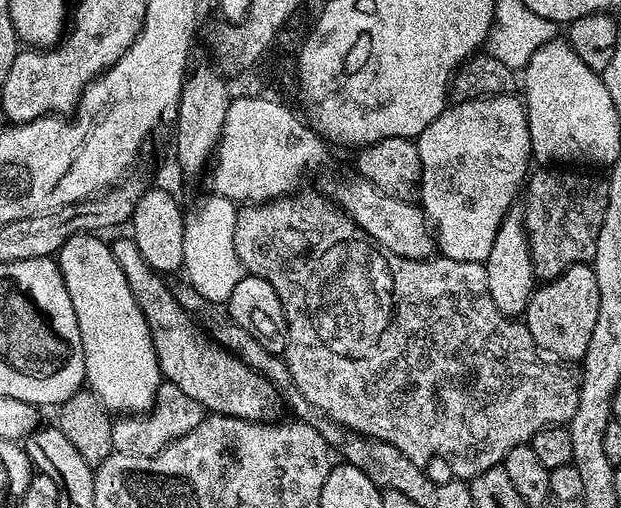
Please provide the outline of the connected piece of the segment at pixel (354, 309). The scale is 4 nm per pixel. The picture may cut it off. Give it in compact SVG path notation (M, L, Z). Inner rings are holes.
M298 190L296 193L290 193L280 199L270 199L268 203L242 206L237 212L237 220L235 221L235 253L239 257L242 268L248 274L266 279L271 271L275 271L277 253L279 253L279 257L281 255L289 257L289 255L297 253L297 261L299 261L299 257L301 257L299 251L305 245L309 247L309 243L317 245L321 235L325 235L325 253L327 255L325 255L325 295L323 297L325 297L325 313L327 313L325 323L331 323L331 327L329 327L331 331L327 331L325 325L313 325L313 319L309 319L309 317L305 317L305 319L309 321L317 339L321 343L327 343L329 347L333 347L333 351L331 353L325 351L325 359L323 359L323 353L297 353L297 351L311 349L311 343L299 343L301 339L295 339L297 343L291 343L291 337L285 337L283 352L283 362L291 373L293 384L297 386L299 393L303 393L303 397L307 397L307 401L311 401L311 405L315 405L315 409L319 409L332 423L346 427L348 431L395 445L395 449L399 449L403 453L403 457L407 457L412 463L426 465L425 463L431 462L438 455L439 458L445 459L450 473L453 474L450 476L457 481L468 481L479 473L498 466L508 451L526 446L533 440L535 433L539 433L539 429L568 424L570 417L573 416L579 405L581 380L578 372L574 368L572 371L569 368L572 366L568 362L558 361L553 357L545 357L545 360L541 360L543 358L542 352L539 350L537 342L531 337L531 333L525 328L524 322L491 309L484 263L455 261L444 257L408 260L407 257L399 257L395 253L385 251L377 243L372 243L369 251L367 251L367 247L363 247L363 249L361 247L337 247L339 245L337 241L341 241L341 237L343 237L343 233L335 231L335 213L338 208L329 199L327 201L323 196L305 190ZM363 271L367 271L369 279L375 277L375 281L383 281L381 289L387 291L387 295L379 295L379 287L375 289L377 295L363 295L363 277L365 277Z

